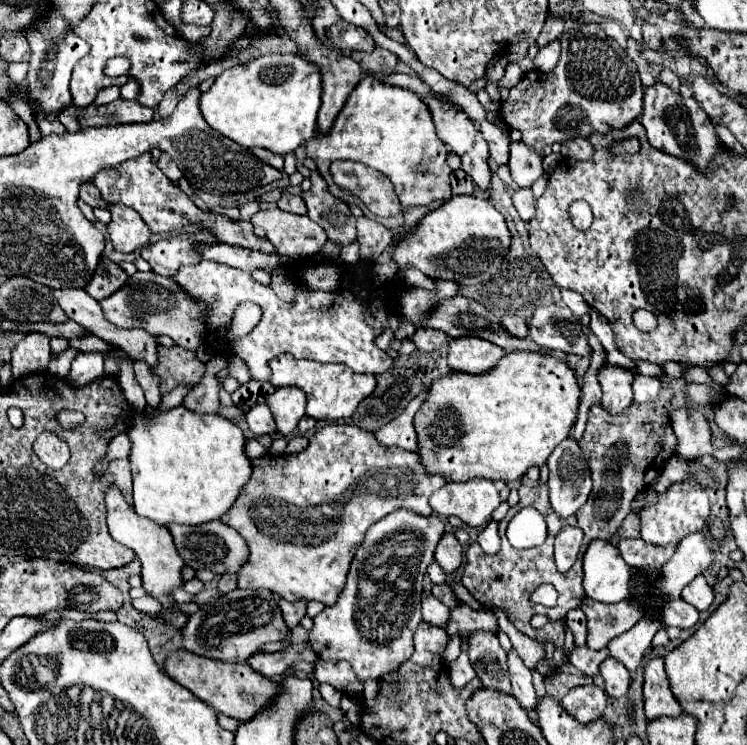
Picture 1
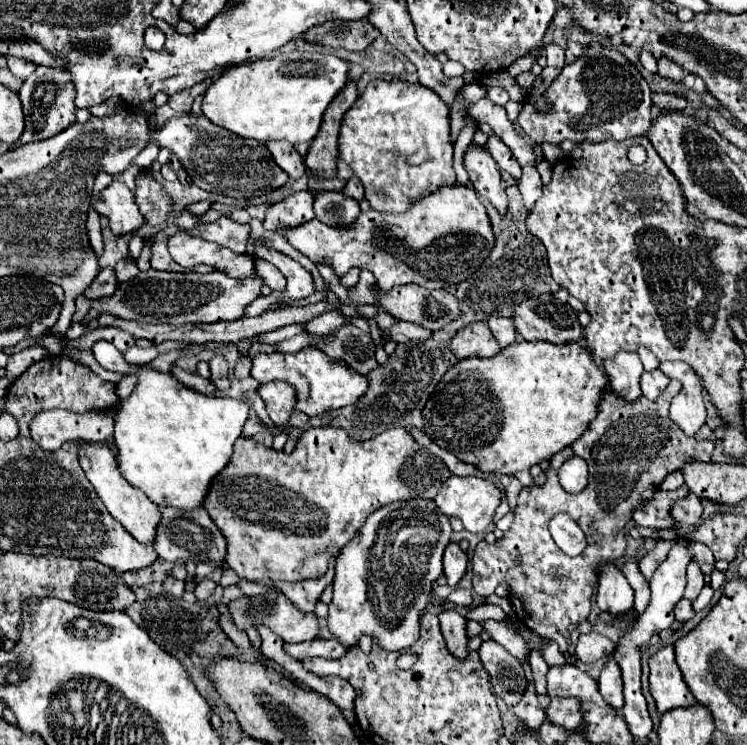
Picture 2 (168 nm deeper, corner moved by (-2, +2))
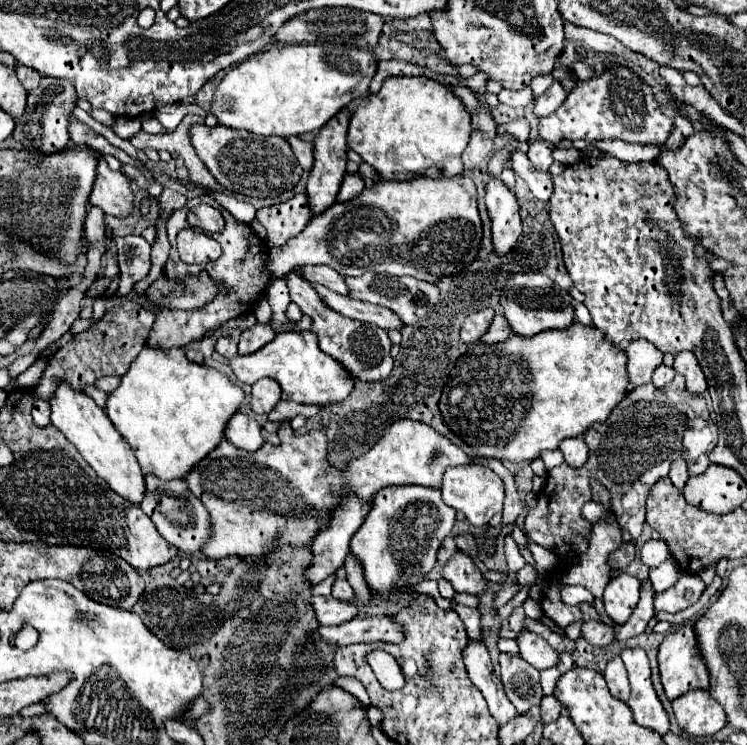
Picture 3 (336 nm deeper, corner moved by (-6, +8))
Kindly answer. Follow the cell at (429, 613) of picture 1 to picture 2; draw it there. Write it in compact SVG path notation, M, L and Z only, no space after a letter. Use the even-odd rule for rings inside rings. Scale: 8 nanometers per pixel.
M444 609L442 613L438 613L438 621L442 627L442 635L448 643L448 649L454 653L454 657L466 659L466 655L468 655L468 651L466 651L466 643L468 643L466 619L452 609Z

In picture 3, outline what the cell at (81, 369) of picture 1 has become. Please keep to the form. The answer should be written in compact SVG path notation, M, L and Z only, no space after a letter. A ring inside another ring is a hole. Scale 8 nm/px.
M146 343L118 389L108 395L106 413L136 453L142 473L184 479L186 471L224 439L222 431L242 401L240 387L214 367L190 361L182 347L154 349Z

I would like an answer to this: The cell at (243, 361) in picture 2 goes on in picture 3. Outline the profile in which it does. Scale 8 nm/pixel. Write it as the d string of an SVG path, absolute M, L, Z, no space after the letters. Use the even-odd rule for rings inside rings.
M256 323L254 327L242 331L240 341L238 341L238 353L240 355L250 355L262 349L266 343L270 343L276 337L276 331L270 325Z

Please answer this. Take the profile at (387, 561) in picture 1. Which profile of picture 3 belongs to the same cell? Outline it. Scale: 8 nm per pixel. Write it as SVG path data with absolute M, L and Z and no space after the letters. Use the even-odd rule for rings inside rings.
M390 485L376 493L374 507L370 515L366 517L364 525L354 533L354 539L350 541L350 551L362 561L362 567L366 571L366 583L378 591L378 595L406 595L402 589L410 581L408 573L428 573L436 565L436 553L444 537L450 535L452 525L456 521L456 511L448 507L442 501L440 489L434 487L422 487L422 485Z

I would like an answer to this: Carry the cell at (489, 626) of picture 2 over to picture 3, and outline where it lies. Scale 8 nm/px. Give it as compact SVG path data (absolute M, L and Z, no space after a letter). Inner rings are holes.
M524 631L524 633L520 633L520 637L516 641L520 645L522 659L526 659L536 669L542 671L542 669L548 669L548 667L556 667L558 665L560 655L540 635L536 635L532 631Z

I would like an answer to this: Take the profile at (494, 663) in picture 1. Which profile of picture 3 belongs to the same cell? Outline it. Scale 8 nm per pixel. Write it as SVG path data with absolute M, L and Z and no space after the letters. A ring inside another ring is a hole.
M500 653L500 667L502 667L500 679L506 697L518 709L518 713L528 713L530 709L538 707L542 699L538 669L530 667L530 663L526 663L524 659L506 653Z

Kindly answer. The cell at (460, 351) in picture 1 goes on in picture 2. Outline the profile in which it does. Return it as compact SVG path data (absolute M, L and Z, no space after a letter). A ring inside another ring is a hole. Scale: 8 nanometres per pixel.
M472 323L454 335L450 349L458 359L494 357L500 351L500 345L486 323Z

